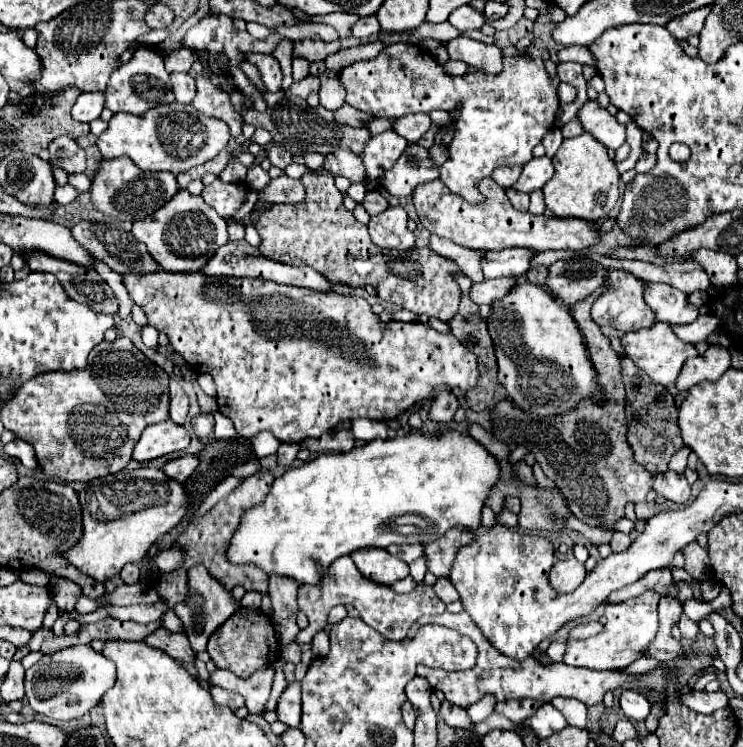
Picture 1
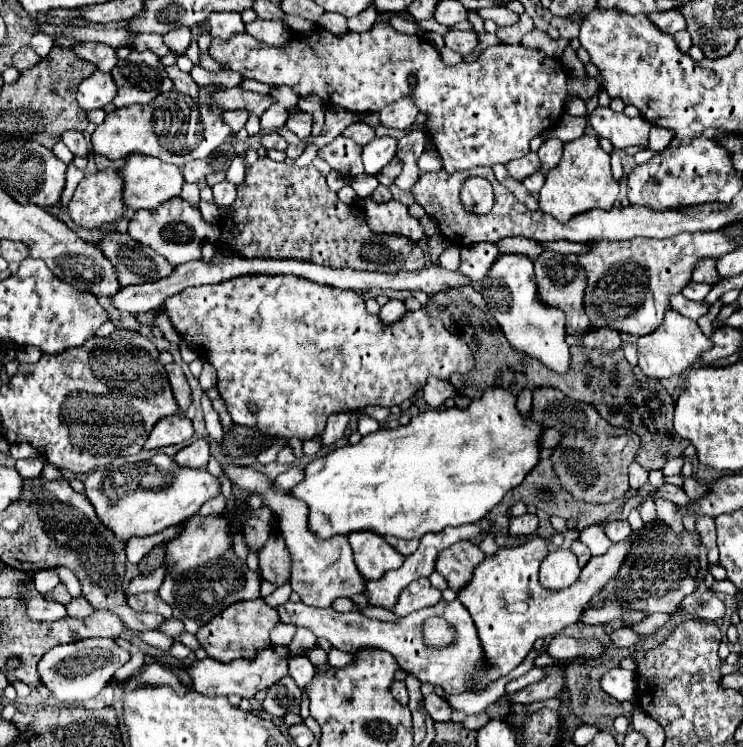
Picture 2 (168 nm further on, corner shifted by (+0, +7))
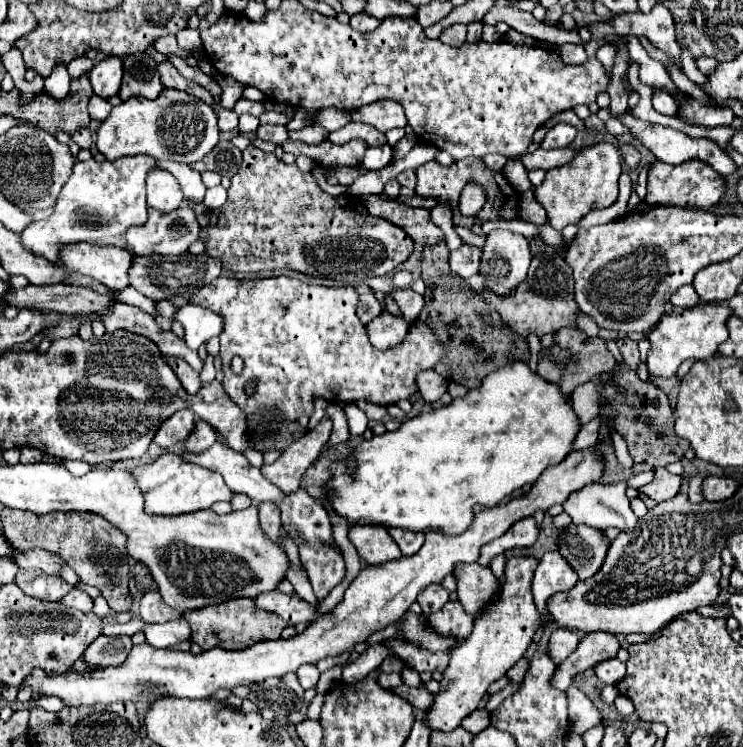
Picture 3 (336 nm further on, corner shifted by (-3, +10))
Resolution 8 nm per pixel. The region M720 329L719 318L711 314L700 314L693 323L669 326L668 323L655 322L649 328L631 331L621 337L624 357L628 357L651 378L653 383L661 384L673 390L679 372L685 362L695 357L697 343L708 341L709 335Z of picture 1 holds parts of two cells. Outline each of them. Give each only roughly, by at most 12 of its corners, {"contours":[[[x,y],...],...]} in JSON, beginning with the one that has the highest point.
{"contours":[[[700,314],[693,323],[671,326],[684,343],[708,341],[720,329],[719,318]],[[668,323],[623,334],[628,357],[673,390],[695,346]]]}

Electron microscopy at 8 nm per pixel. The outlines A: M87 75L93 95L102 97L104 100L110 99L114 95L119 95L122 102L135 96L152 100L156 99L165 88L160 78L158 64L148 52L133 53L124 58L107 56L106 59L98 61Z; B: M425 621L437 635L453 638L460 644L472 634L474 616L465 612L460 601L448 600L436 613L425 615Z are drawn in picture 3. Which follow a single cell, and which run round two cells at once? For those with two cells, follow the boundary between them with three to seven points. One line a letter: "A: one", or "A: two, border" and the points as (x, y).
A: two, border (123, 58), (122, 77), (118, 94)
B: one

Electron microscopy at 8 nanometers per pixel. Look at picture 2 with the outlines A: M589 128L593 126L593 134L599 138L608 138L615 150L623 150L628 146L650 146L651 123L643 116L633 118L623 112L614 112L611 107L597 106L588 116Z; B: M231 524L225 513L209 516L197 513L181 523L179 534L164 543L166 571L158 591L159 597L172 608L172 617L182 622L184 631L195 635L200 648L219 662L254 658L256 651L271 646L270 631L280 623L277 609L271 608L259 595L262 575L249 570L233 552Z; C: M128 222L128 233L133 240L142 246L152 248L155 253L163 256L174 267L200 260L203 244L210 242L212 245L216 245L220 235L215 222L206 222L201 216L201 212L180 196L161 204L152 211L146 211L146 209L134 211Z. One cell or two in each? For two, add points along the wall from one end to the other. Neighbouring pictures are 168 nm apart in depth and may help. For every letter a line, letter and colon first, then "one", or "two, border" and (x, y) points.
A: one
B: two, border (259, 597), (231, 603), (203, 624), (195, 634)
C: one

